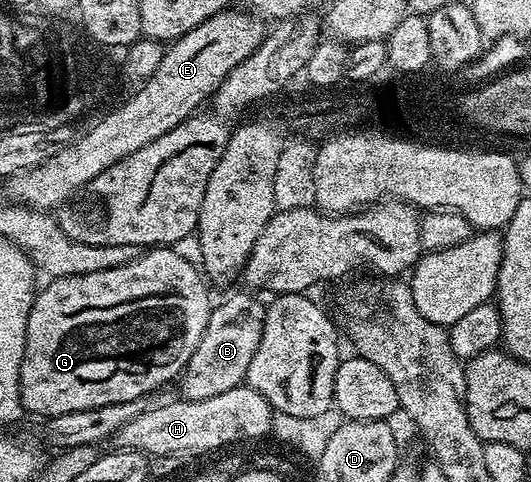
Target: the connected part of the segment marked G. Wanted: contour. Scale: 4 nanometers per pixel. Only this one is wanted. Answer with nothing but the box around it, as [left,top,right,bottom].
[19,244,212,418]

